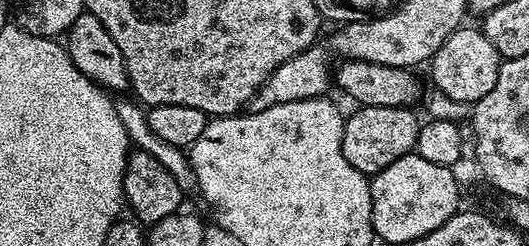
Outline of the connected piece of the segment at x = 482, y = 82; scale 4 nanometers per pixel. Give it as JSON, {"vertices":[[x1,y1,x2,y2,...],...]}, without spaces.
{"vertices":[[460,27,455,30,429,62,431,77,435,80,434,88,444,93,449,99,474,103,480,101,489,91,493,91,493,83,497,83,501,54,497,47,488,39,482,28,467,29]]}

